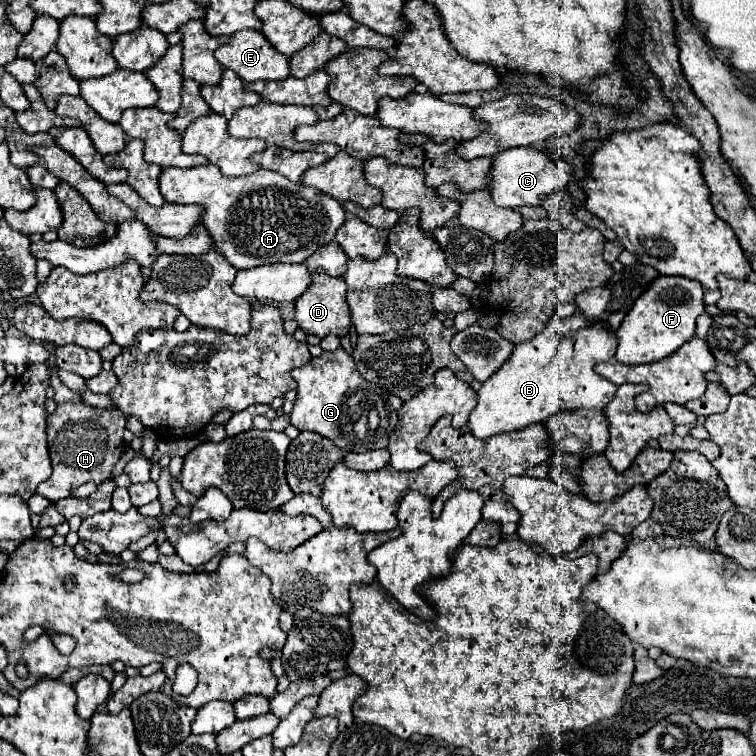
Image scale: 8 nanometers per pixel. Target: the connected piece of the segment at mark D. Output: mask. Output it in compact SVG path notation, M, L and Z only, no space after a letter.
M313 272L313 280L307 288L307 292L303 296L299 296L295 300L295 320L299 324L301 330L305 330L307 334L325 338L327 334L335 334L339 338L349 334L351 328L351 316L349 316L349 308L345 304L345 280L343 278L333 278L327 272Z

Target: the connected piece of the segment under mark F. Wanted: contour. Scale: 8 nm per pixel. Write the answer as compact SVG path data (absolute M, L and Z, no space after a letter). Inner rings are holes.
M657 276L617 328L619 346L615 358L623 364L651 364L667 358L693 336L695 320L703 312L703 286L699 282L681 276Z

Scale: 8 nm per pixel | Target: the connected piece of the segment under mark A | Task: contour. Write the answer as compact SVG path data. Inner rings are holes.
M213 164L189 170L165 168L159 188L167 202L205 206L201 222L209 228L217 250L237 270L273 262L305 262L317 248L335 240L347 214L339 200L305 184L293 184L271 170L257 170L241 178L225 178Z

